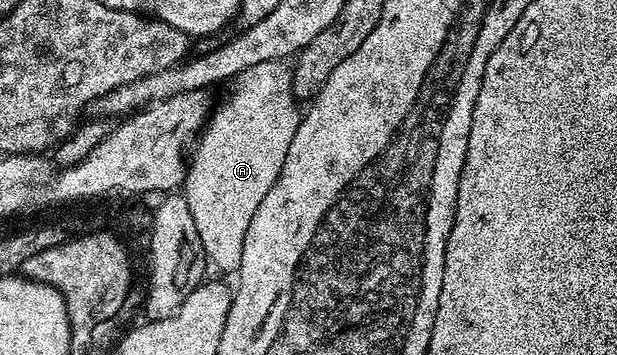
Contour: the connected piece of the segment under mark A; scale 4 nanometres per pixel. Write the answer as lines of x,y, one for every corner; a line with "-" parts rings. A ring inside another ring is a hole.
288,61
248,67
231,87
229,99
212,111
192,147
183,197
191,208
206,259
221,270
236,271
251,216
255,216
255,208
263,204
263,196
276,184
303,114
300,109
297,111
299,100
293,94
293,72

